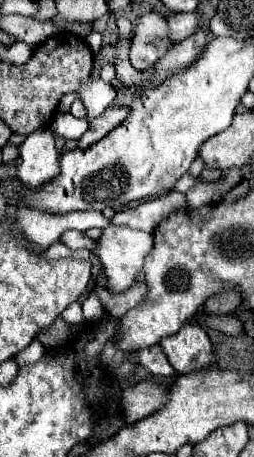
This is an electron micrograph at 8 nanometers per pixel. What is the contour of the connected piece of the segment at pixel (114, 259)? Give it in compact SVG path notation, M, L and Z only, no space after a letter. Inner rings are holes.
M110 225L98 239L98 257L106 269L108 291L120 295L134 283L134 275L142 271L144 255L152 249L152 233Z

